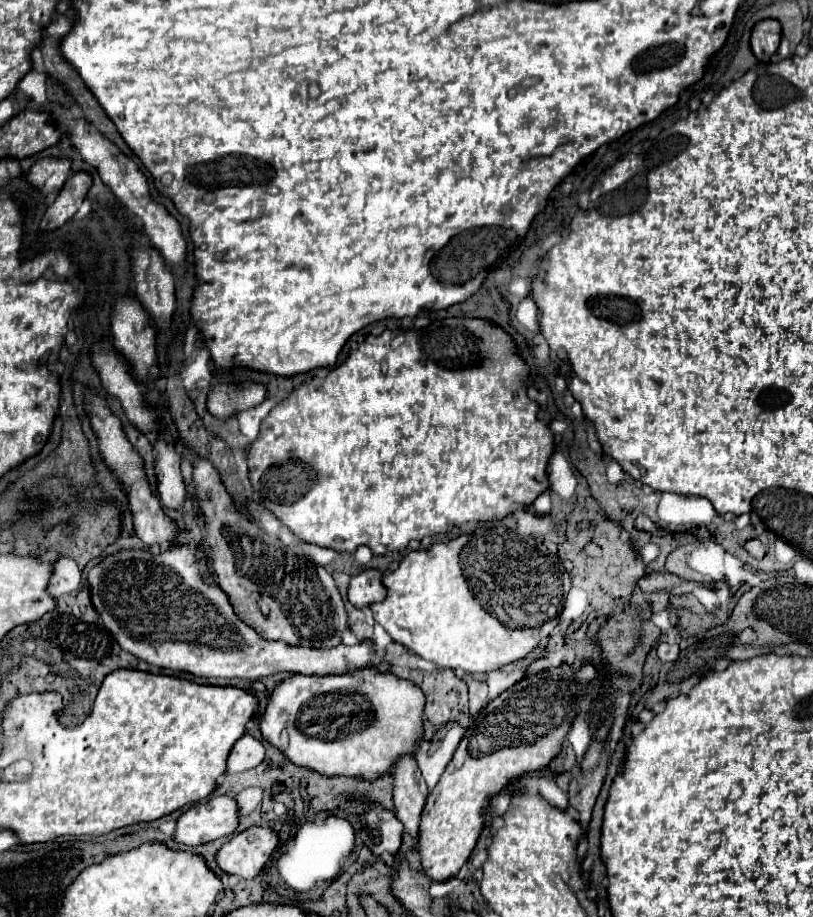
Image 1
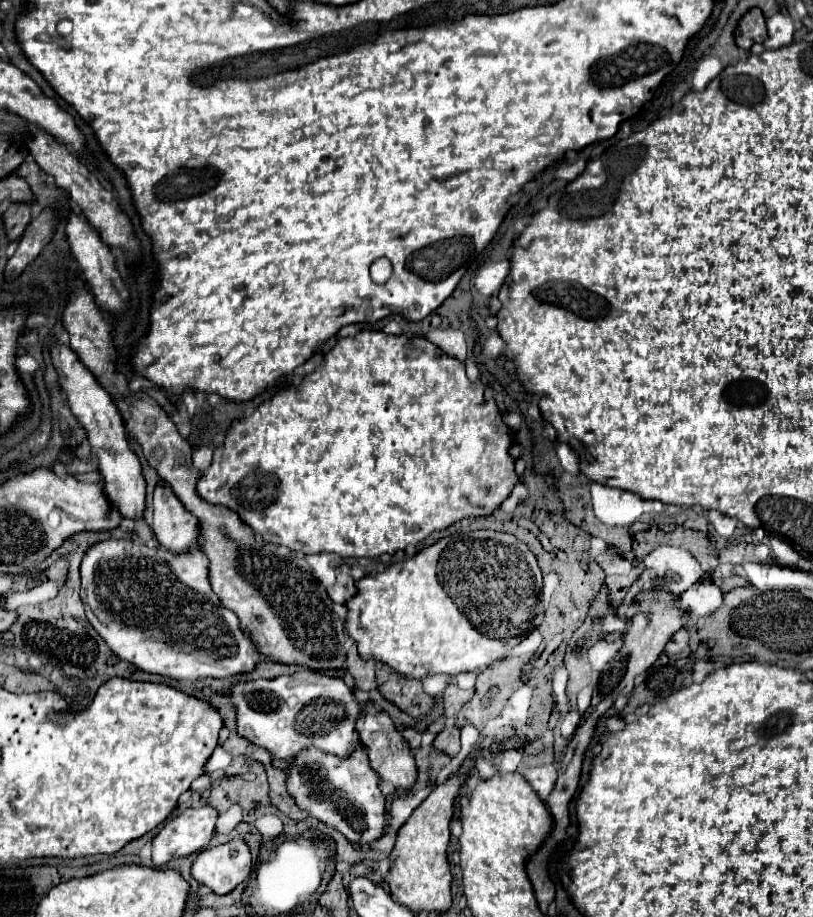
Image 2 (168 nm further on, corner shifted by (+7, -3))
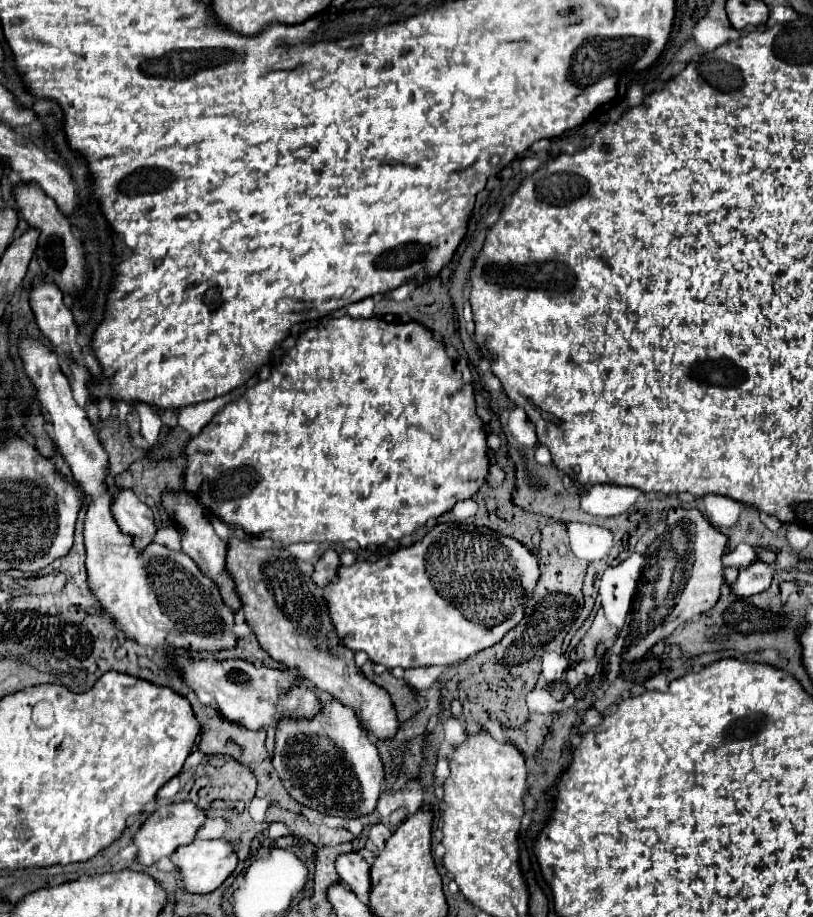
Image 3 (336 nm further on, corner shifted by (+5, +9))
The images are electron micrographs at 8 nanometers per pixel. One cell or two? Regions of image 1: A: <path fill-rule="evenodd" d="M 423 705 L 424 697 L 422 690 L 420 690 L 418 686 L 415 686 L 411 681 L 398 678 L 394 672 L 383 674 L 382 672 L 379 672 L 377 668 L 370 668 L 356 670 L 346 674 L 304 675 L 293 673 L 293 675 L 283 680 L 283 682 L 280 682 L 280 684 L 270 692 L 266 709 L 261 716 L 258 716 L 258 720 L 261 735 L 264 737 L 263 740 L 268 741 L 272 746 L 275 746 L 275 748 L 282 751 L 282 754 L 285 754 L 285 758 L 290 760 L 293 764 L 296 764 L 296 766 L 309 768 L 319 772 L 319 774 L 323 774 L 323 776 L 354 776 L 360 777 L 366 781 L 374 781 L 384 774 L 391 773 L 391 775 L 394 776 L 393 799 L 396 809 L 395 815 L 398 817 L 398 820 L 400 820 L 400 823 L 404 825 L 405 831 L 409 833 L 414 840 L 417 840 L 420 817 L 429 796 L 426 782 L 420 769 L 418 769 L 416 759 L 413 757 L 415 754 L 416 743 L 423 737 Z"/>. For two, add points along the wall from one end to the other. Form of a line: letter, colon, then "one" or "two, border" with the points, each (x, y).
A: two, border (413, 755), (406, 753), (401, 756), (393, 764), (391, 773)

